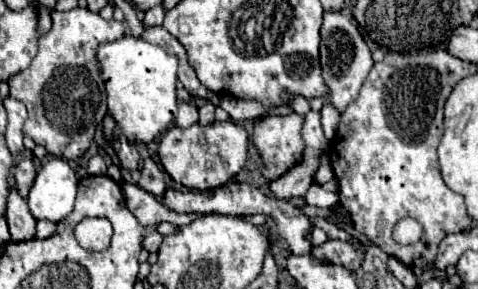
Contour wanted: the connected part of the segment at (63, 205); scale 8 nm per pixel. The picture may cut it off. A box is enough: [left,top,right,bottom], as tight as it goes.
[29,158,77,222]

